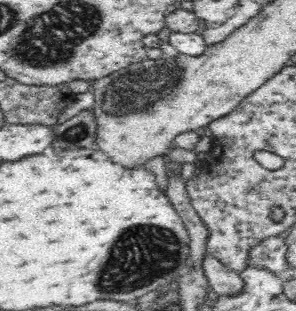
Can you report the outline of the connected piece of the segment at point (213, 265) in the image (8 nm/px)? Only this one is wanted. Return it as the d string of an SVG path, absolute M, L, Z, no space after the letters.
M207 252L201 260L201 271L203 271L208 286L213 288L217 294L235 294L243 286L243 279L238 271L232 270L220 259Z

